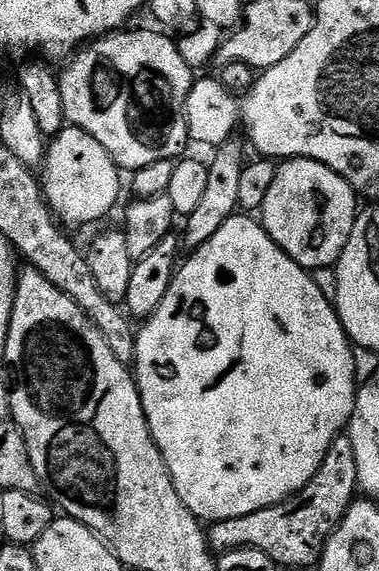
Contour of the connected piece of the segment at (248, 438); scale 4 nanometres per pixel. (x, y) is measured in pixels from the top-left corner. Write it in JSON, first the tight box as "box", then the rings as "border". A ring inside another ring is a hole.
{"box":[133,213,360,524],"border":[[[235,213],[220,230],[204,245],[189,252],[184,262],[174,272],[172,285],[168,285],[168,293],[164,293],[164,301],[137,328],[134,340],[133,370],[136,372],[138,392],[144,405],[146,420],[154,438],[154,444],[166,462],[168,473],[176,485],[176,493],[180,501],[199,521],[207,524],[228,521],[232,517],[248,517],[248,513],[256,513],[260,509],[268,509],[272,505],[280,505],[293,495],[298,495],[316,477],[316,469],[324,461],[328,449],[338,436],[350,426],[350,418],[354,412],[354,402],[358,396],[360,378],[354,372],[355,348],[338,316],[331,296],[322,292],[315,276],[307,271],[266,232],[257,218],[246,213]]]}

